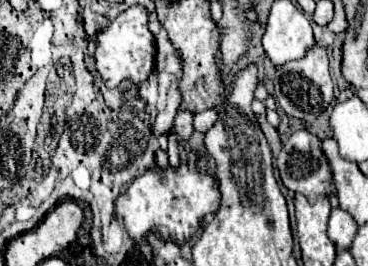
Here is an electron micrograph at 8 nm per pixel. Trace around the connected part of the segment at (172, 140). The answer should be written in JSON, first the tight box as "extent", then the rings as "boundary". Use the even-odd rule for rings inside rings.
{"extent":[169,129,179,167],"boundary":[[[171,129],[169,131],[169,163],[171,167],[177,167],[179,165],[179,143],[177,143],[177,133]]]}

